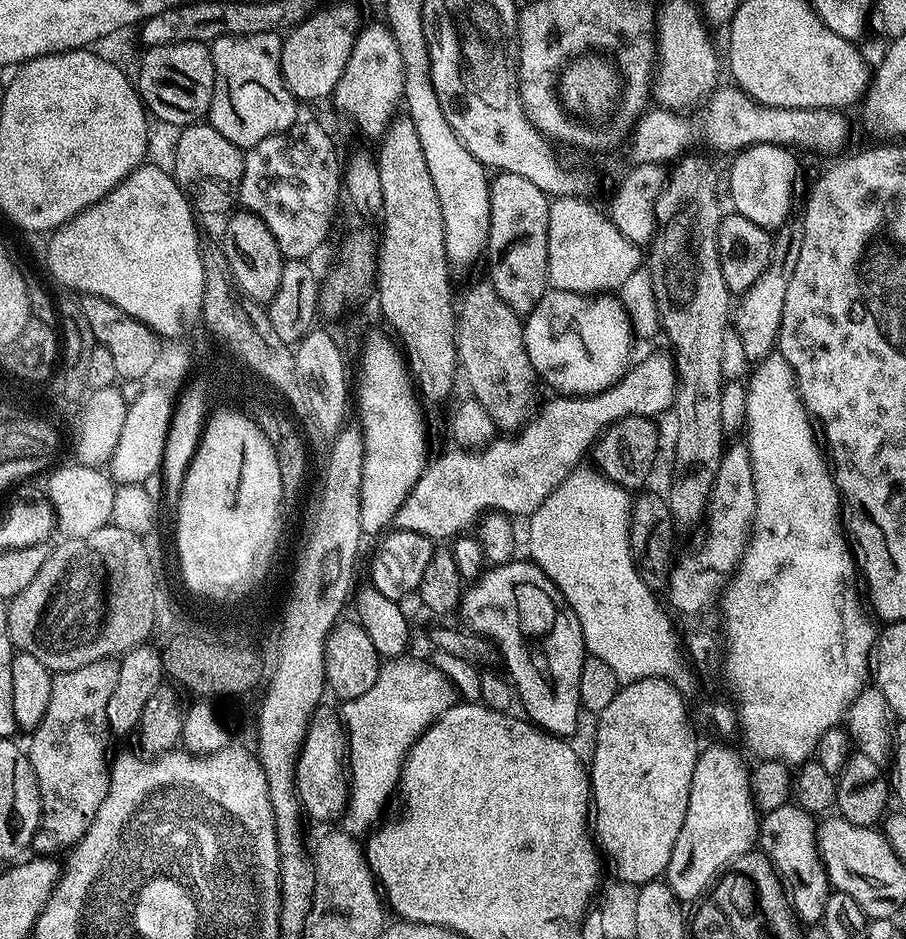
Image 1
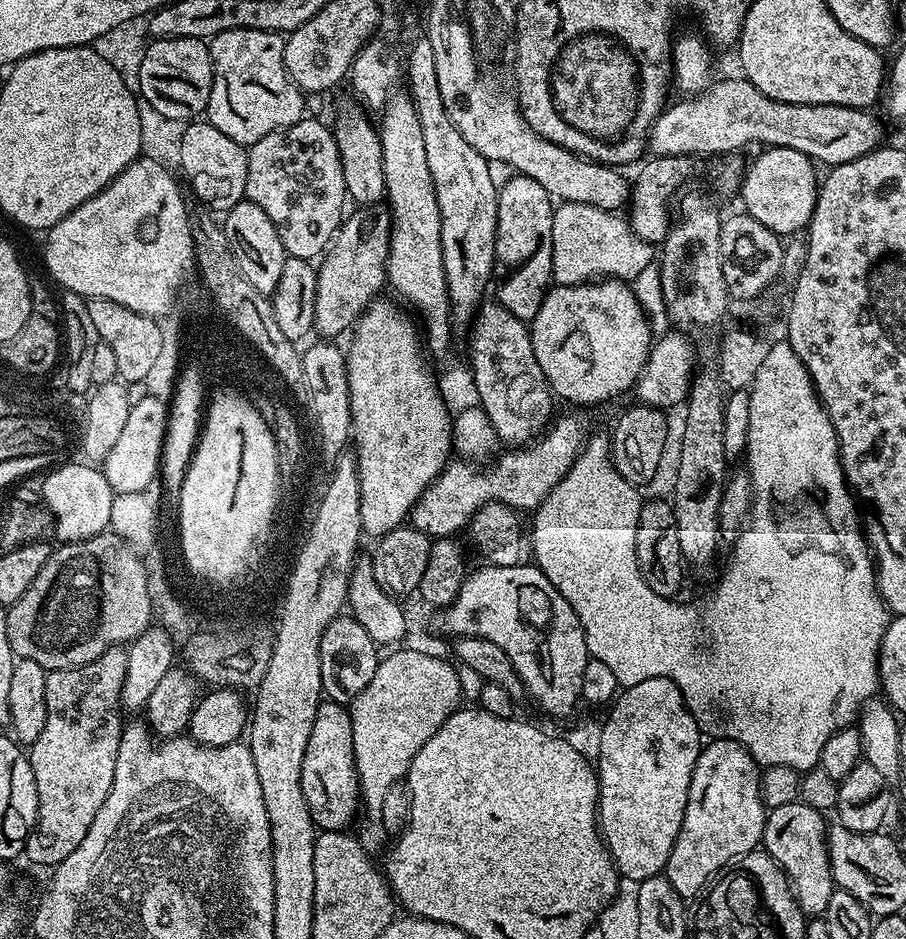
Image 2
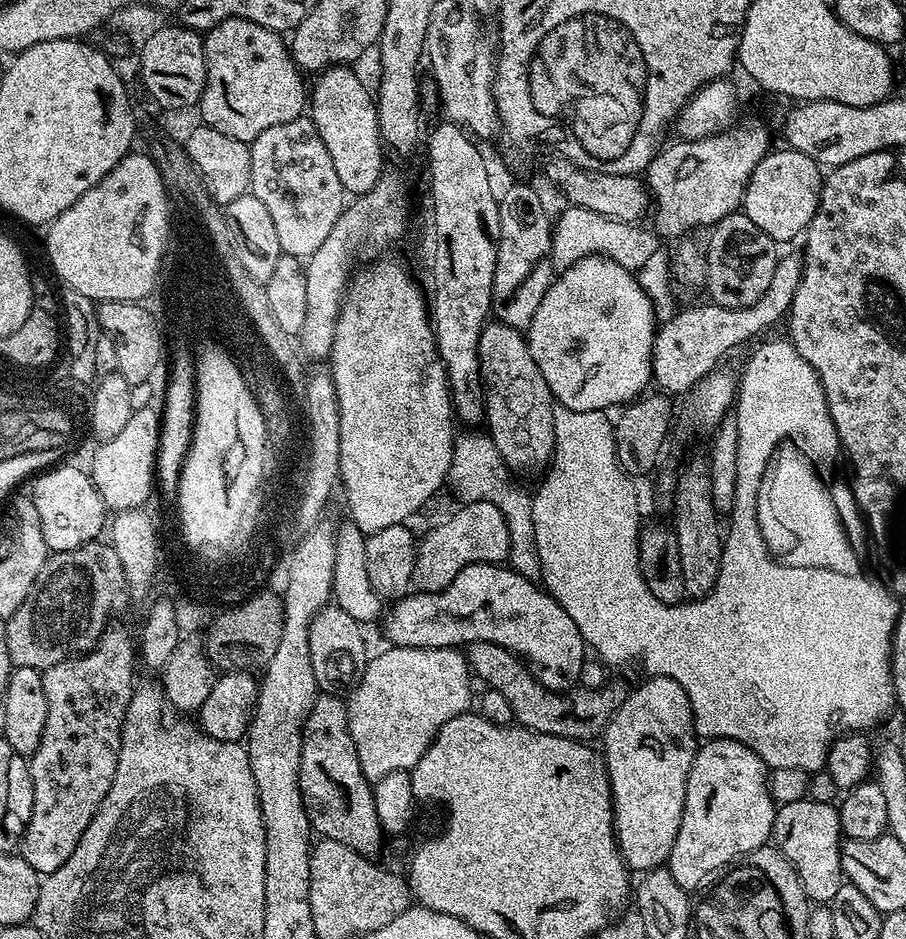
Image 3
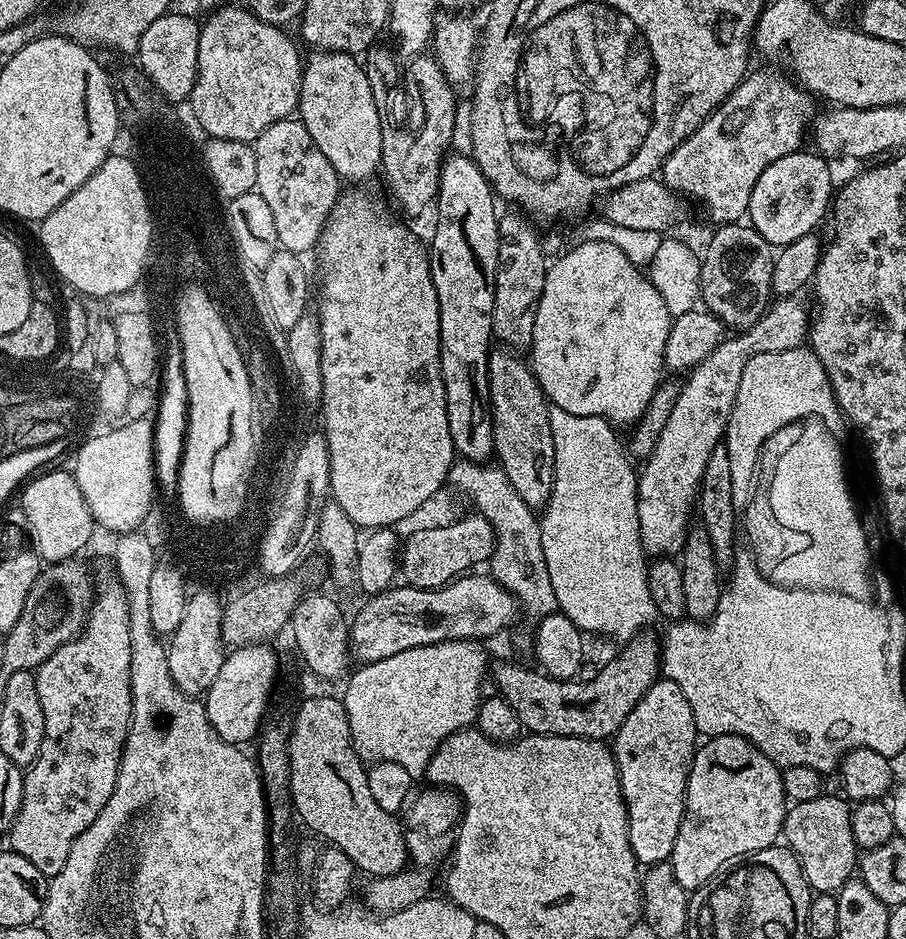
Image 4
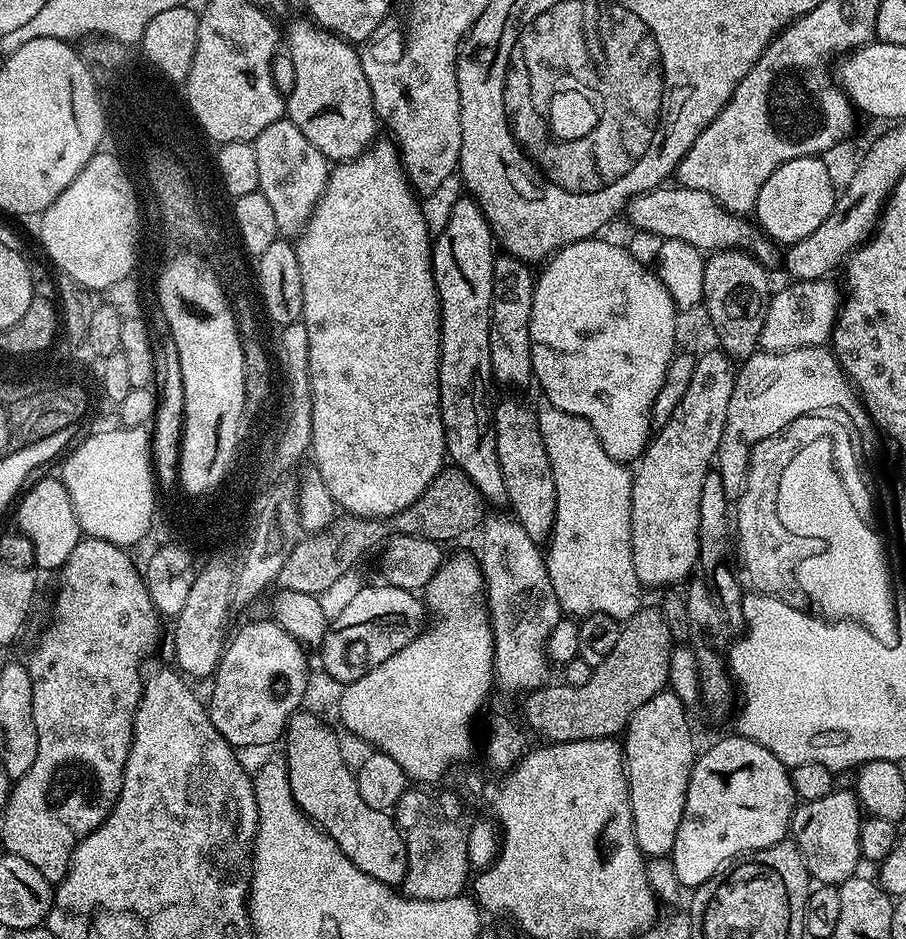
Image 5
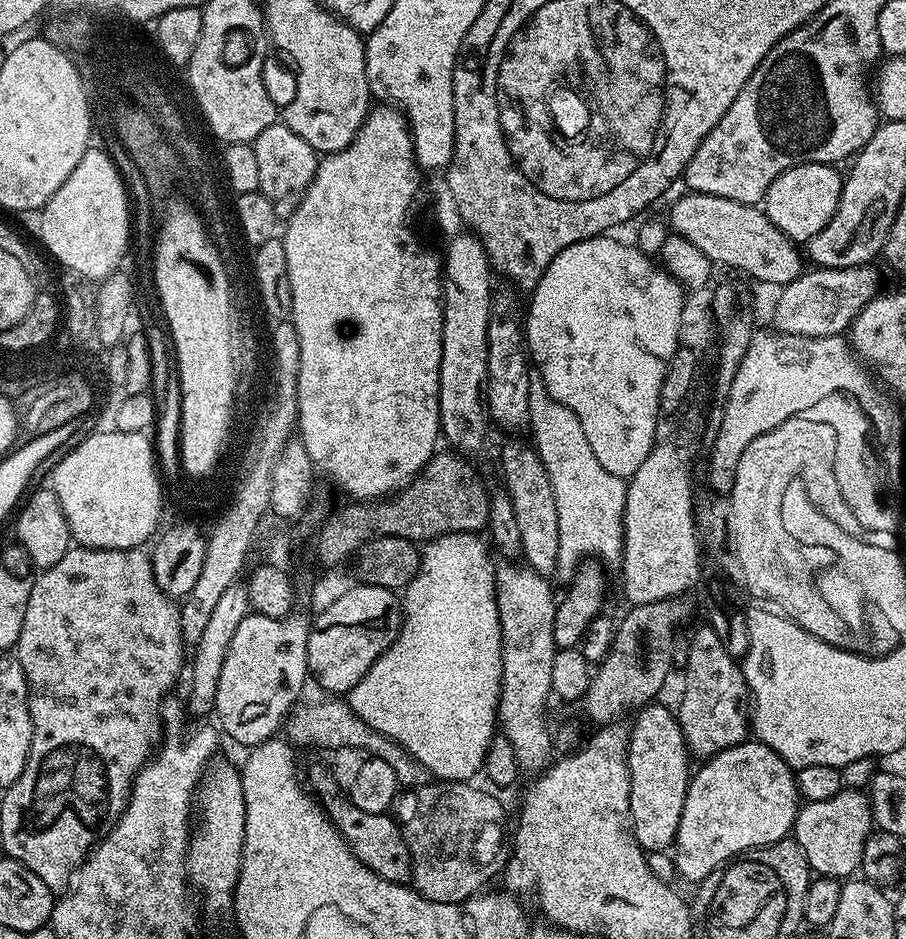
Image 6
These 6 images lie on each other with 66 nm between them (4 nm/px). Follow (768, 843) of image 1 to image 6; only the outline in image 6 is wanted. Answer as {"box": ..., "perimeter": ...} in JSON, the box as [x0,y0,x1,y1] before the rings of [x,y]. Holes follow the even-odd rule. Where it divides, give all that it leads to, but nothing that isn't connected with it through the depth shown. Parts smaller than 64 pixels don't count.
{"box":[794,788,873,878],"perimeter":[[[845,788],[834,798],[805,803],[796,814],[794,839],[816,876],[848,878],[860,868],[866,838],[873,831],[872,803],[867,795],[859,788]]]}

